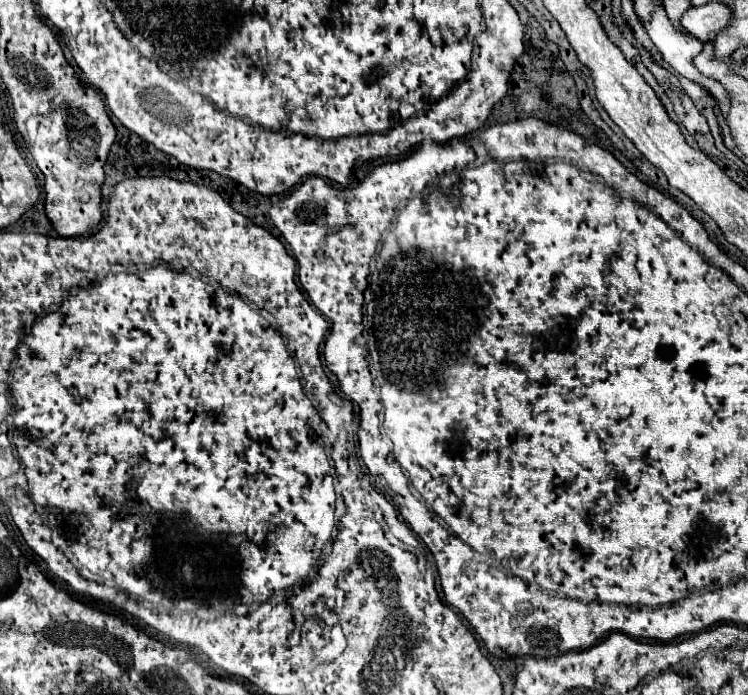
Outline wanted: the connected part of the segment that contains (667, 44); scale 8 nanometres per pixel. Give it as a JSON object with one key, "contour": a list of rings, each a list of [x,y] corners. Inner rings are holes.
{"contour":[[[662,6],[652,8],[650,20],[642,20],[642,26],[644,26],[644,30],[648,32],[652,44],[654,44],[654,46],[658,48],[658,52],[662,54],[662,58],[664,58],[664,60],[666,60],[678,74],[682,74],[682,76],[686,76],[686,78],[698,82],[702,88],[706,88],[706,90],[716,98],[716,102],[720,104],[720,110],[722,110],[722,112],[728,112],[730,102],[732,102],[728,90],[726,90],[718,80],[714,80],[714,78],[706,78],[706,76],[694,66],[694,58],[696,58],[696,56],[700,54],[700,50],[704,48],[704,42],[698,42],[698,38],[690,36],[688,32],[680,32],[680,30],[666,18],[666,12],[662,10]]]}

